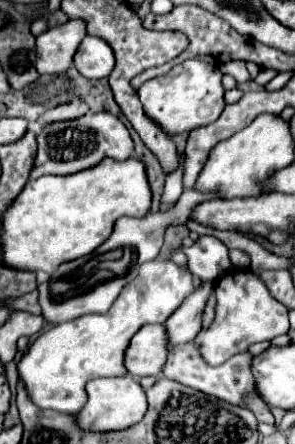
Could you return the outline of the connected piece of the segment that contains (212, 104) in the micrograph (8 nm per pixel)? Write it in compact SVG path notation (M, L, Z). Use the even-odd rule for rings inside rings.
M189 59L173 67L169 73L149 79L139 87L137 93L145 115L153 119L161 129L165 129L169 137L173 137L183 131L193 131L197 127L217 121L217 117L225 107L221 77L223 73L217 67L197 59Z

